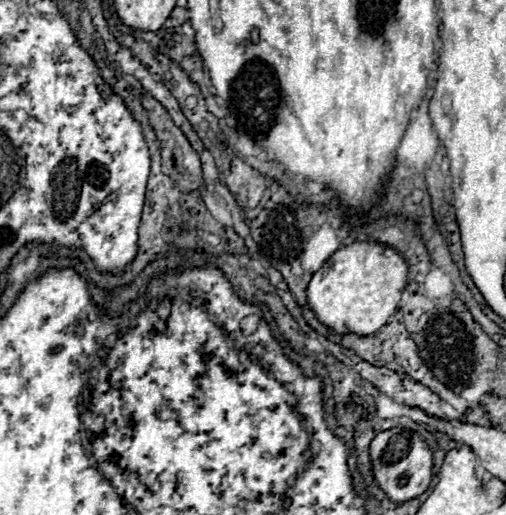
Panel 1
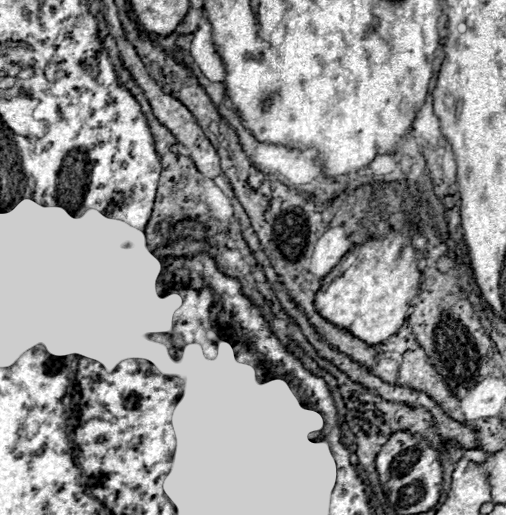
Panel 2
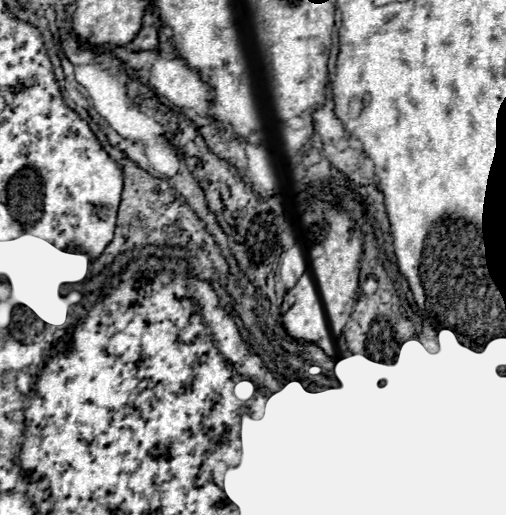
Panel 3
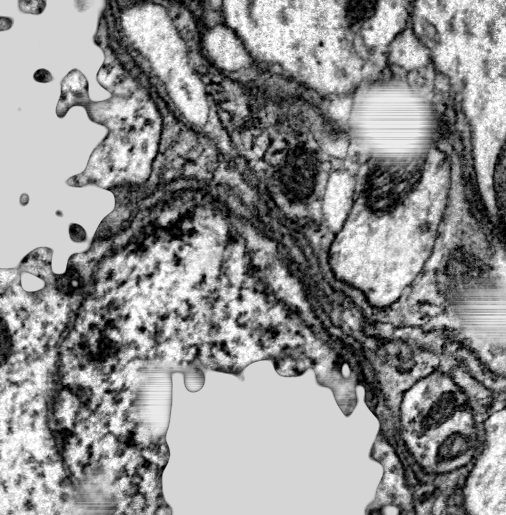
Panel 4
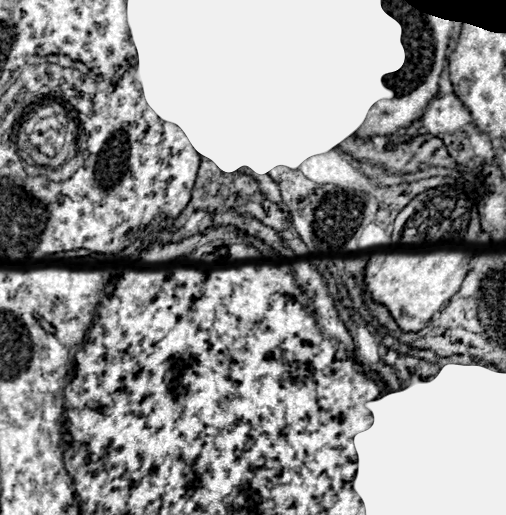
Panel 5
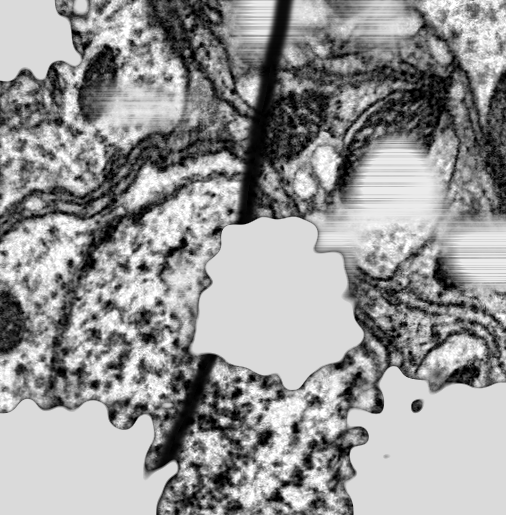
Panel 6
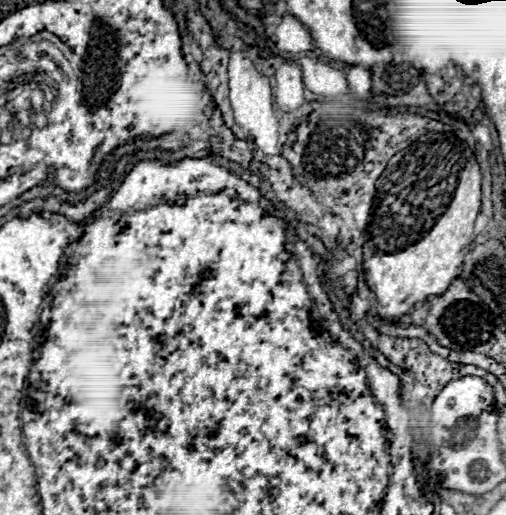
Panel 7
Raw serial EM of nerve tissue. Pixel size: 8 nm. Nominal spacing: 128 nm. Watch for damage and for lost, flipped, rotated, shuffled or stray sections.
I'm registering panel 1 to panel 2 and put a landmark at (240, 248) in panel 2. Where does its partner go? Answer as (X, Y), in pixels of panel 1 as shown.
(240, 230)

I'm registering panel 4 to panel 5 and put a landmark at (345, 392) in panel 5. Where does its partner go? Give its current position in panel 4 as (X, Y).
(327, 352)

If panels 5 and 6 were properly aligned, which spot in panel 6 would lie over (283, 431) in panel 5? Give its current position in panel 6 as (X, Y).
(250, 391)

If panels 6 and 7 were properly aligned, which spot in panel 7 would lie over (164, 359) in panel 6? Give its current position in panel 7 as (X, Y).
(136, 382)

